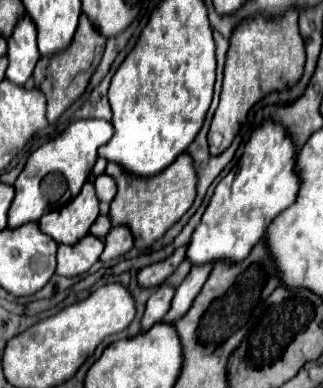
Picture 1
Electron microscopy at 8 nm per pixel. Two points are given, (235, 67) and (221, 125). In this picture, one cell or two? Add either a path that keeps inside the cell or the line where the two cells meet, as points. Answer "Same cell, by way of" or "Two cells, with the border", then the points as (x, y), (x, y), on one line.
Same cell, by way of (229, 95)

